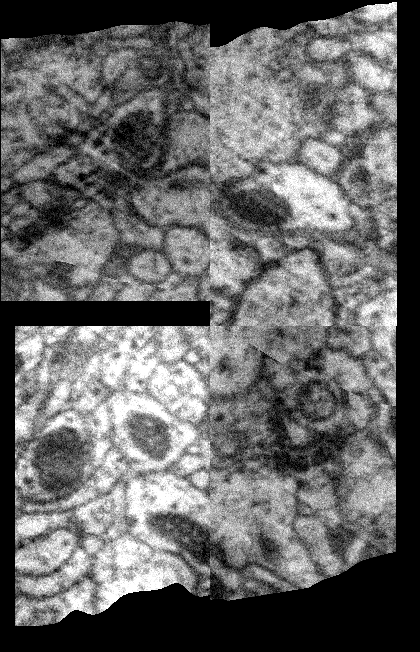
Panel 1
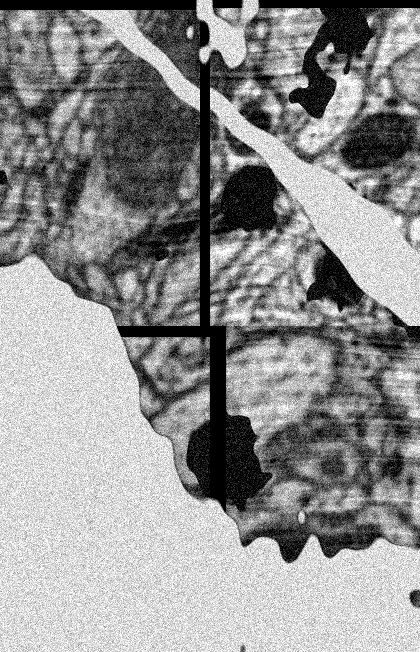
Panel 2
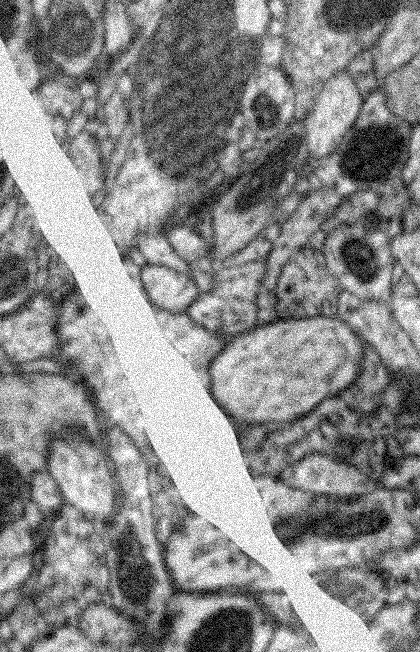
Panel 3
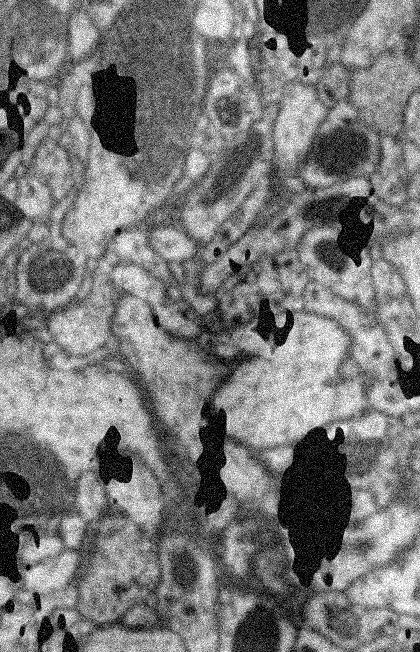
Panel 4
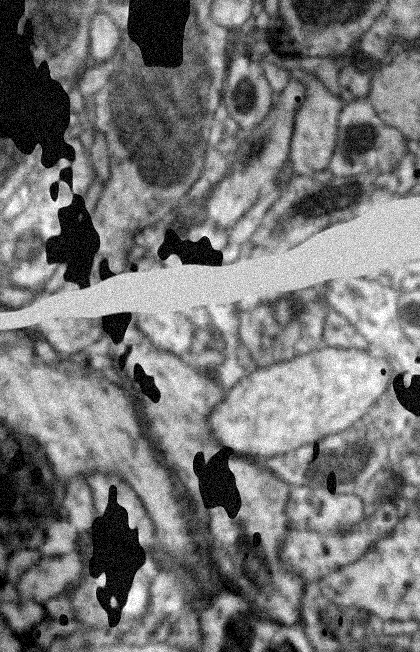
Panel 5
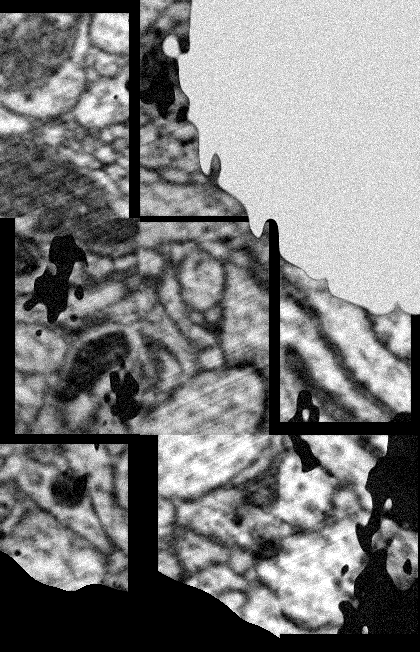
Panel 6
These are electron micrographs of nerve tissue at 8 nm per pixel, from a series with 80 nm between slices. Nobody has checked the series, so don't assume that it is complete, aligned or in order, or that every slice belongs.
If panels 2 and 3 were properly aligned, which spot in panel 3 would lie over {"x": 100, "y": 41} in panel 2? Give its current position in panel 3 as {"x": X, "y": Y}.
{"x": 141, "y": 7}

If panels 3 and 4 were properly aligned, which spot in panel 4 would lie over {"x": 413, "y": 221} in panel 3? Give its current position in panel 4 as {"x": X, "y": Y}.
{"x": 386, "y": 214}

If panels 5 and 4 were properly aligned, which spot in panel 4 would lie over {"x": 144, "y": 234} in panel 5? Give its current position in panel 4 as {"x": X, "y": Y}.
{"x": 127, "y": 240}

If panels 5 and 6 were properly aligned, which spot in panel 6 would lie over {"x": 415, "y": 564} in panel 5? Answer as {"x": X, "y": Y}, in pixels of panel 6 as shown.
{"x": 305, "y": 590}

